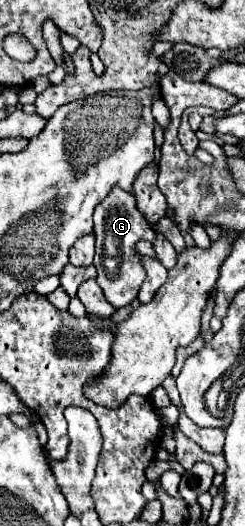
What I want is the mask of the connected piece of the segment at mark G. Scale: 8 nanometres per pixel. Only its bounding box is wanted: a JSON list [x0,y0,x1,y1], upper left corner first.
[94,187,154,309]

